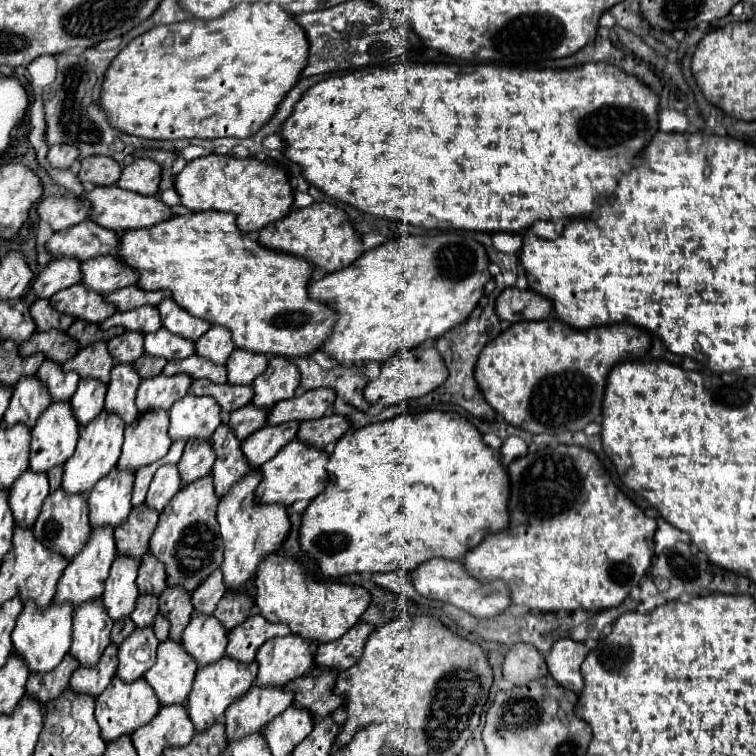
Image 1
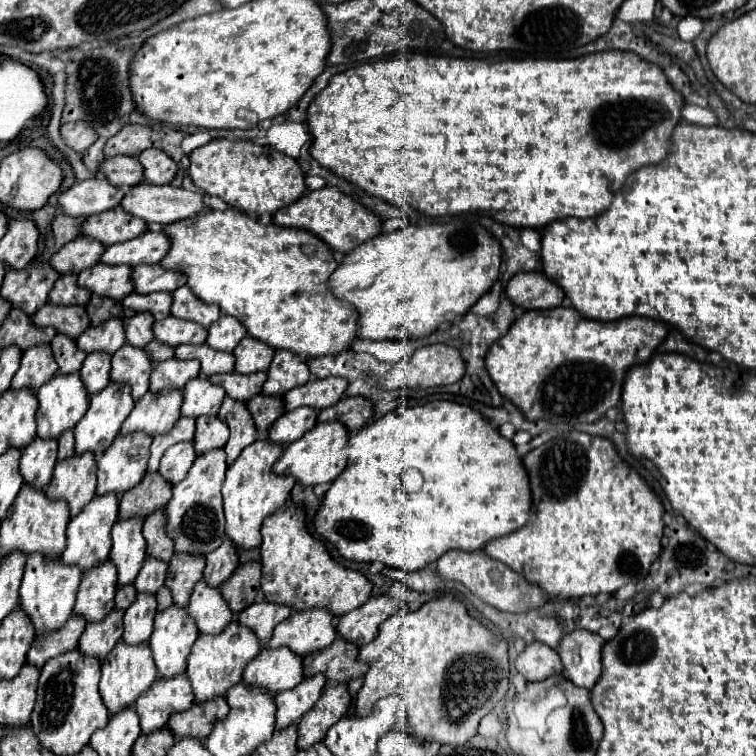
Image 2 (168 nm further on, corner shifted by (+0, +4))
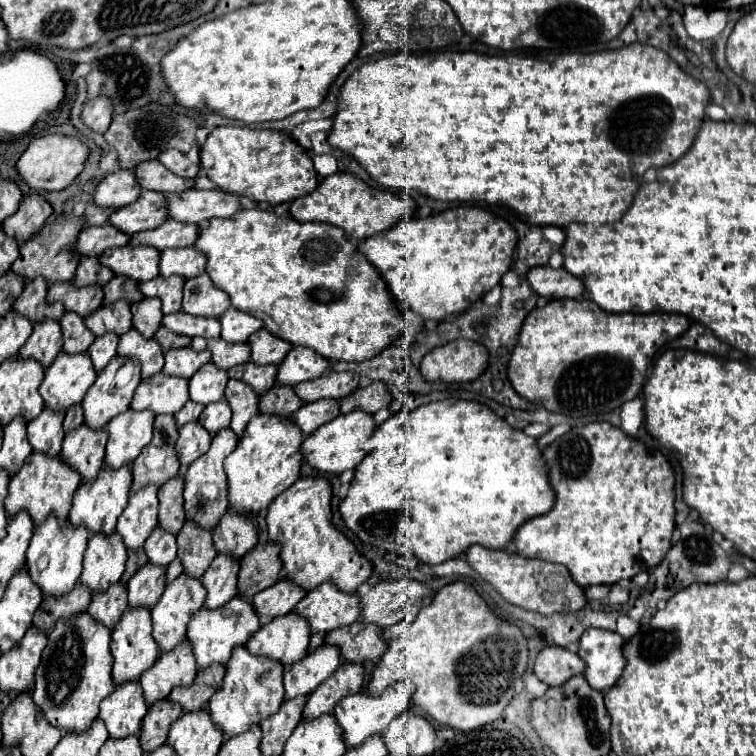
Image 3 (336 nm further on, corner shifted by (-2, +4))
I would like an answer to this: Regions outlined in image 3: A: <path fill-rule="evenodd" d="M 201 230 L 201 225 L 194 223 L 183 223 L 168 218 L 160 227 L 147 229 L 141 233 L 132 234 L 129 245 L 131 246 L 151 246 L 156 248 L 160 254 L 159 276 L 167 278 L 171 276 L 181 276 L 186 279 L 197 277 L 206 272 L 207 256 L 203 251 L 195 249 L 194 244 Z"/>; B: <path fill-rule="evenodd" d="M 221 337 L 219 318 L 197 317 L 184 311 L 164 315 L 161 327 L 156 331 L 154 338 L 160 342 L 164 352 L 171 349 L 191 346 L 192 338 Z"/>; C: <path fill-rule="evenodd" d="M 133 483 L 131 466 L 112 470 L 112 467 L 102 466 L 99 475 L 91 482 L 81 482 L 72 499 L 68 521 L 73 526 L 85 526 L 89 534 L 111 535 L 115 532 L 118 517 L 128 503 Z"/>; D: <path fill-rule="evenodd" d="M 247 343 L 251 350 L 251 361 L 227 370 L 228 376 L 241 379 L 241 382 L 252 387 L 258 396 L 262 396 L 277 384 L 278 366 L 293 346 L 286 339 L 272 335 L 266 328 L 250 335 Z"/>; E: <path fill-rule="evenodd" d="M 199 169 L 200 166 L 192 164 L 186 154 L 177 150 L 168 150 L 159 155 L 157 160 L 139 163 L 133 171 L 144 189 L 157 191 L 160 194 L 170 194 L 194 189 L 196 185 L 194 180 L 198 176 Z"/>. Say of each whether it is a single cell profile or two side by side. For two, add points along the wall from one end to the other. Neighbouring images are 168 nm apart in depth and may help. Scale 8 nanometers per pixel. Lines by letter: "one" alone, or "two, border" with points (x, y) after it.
A: two, border (192, 246), (173, 246), (160, 251)
B: two, border (161, 325), (163, 324), (177, 334), (192, 337)
C: one
D: two, border (251, 360), (260, 365), (275, 364), (277, 366)
E: two, border (157, 160), (174, 173), (194, 179)

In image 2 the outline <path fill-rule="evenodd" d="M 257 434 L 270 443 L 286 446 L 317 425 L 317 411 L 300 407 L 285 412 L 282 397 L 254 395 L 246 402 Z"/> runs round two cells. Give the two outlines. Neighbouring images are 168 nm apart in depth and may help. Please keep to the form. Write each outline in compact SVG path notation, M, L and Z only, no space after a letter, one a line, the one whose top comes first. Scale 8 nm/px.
M254 395L246 402L246 407L252 416L257 434L264 439L268 428L285 413L282 397L270 395Z
M300 407L285 412L268 428L265 440L286 446L303 437L317 425L317 411L311 407Z

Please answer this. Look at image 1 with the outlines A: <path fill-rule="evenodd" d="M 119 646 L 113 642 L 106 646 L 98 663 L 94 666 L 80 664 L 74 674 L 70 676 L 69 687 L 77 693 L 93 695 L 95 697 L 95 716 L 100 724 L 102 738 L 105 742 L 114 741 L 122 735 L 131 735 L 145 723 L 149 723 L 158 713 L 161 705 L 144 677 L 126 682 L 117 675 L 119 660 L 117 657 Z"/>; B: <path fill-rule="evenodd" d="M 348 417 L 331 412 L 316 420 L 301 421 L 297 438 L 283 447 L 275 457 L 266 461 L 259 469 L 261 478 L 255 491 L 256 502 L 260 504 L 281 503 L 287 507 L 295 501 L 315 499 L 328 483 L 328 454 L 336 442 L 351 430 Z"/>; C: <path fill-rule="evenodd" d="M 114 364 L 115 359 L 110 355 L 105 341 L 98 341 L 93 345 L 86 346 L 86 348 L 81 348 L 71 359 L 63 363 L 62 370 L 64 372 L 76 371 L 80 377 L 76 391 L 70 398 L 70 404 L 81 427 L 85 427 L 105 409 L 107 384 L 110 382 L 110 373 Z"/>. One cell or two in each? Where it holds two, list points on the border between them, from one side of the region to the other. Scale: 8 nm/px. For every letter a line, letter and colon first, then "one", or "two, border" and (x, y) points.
A: two, border (116, 674), (106, 686), (95, 698)
B: two, border (297, 439), (312, 445), (327, 450)
C: two, border (80, 378), (94, 377), (106, 384)

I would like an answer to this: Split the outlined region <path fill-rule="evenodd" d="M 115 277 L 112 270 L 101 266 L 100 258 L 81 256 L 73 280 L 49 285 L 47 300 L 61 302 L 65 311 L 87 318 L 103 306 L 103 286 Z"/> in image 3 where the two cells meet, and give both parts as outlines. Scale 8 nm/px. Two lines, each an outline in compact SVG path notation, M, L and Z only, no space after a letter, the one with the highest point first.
M81 256L80 262L77 263L73 283L80 287L93 286L93 284L104 286L113 277L115 274L112 270L106 266L101 266L100 258Z
M73 280L53 283L49 285L47 293L50 303L61 302L65 306L65 311L75 312L81 318L87 318L103 306L103 299L103 286L93 284L80 287L75 285Z

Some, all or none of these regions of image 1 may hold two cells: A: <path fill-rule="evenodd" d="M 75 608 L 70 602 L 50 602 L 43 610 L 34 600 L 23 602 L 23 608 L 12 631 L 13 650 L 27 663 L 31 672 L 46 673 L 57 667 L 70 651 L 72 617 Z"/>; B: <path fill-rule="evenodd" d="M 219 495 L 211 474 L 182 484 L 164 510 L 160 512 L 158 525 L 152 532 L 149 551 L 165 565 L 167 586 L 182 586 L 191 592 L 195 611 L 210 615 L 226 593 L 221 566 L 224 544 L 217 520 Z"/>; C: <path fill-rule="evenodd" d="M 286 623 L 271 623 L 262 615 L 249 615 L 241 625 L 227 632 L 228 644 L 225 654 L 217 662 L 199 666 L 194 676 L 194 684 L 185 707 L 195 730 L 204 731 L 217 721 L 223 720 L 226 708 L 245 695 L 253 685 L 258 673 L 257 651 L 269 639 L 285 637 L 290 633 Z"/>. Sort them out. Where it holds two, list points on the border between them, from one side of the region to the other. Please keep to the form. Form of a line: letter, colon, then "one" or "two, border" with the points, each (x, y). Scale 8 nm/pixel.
A: one
B: two, border (220, 568), (217, 567), (191, 592)
C: two, border (224, 654), (239, 662), (255, 660)

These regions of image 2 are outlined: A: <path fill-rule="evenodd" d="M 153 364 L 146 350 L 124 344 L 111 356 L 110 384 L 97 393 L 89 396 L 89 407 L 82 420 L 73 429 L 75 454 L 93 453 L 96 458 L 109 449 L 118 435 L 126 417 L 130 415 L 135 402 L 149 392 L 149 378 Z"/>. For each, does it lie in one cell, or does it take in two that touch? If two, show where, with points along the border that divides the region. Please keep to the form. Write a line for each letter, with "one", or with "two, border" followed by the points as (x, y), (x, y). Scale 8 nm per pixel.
A: two, border (111, 382), (125, 385), (135, 401)

